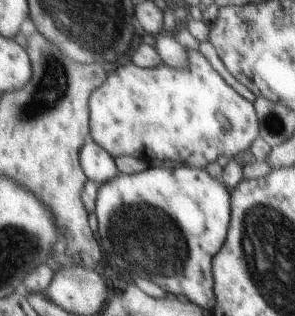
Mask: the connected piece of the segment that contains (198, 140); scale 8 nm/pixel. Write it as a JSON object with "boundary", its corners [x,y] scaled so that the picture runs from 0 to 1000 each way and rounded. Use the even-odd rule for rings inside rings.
{"boundary":[[[634,152],[634,209],[597,218],[576,212],[569,203],[542,203],[519,215],[471,215],[468,209],[434,203],[410,206],[386,218],[373,244],[356,256],[342,278],[332,278],[308,307],[308,383],[325,443],[349,468],[359,468],[390,500],[407,494],[447,494],[461,503],[478,503],[508,513],[522,503],[536,509],[597,509],[624,525],[651,525],[658,532],[695,535],[695,528],[719,513],[732,513],[739,497],[773,497],[790,503],[793,491],[834,478],[854,446],[878,430],[878,377],[871,370],[871,348],[858,326],[827,313],[790,275],[780,275],[759,247],[719,212],[719,203],[678,158]]]}

